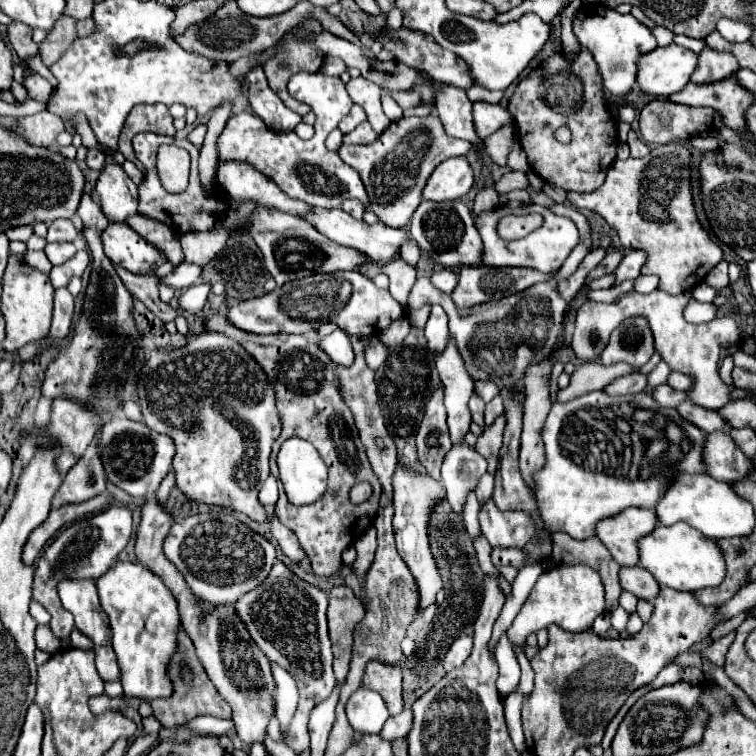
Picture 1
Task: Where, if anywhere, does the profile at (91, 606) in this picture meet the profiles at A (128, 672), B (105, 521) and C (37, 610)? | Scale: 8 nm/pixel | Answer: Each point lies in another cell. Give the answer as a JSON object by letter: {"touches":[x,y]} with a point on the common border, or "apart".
{"A":{"touches":[110,630]},"B":{"touches":[59,595]},"C":"apart"}

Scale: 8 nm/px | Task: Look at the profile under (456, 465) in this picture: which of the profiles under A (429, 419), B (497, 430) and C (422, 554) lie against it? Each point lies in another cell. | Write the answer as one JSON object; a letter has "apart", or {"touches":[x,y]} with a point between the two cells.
{"A":{"touches":[443,461]},"B":{"touches":[483,456]},"C":{"touches":[442,487]}}

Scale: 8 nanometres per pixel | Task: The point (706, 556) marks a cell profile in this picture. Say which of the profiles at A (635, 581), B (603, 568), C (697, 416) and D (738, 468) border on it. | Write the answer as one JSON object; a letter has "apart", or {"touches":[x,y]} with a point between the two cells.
{"A":{"touches":[650,573]},"B":"apart","C":"apart","D":"apart"}

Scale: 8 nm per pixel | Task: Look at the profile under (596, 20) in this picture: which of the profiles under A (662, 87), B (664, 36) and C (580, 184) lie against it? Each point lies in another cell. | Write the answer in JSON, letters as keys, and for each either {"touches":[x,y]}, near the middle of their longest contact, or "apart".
{"A":{"touches":[638,58]},"B":{"touches":[653,37]},"C":{"touches":[596,64]}}

